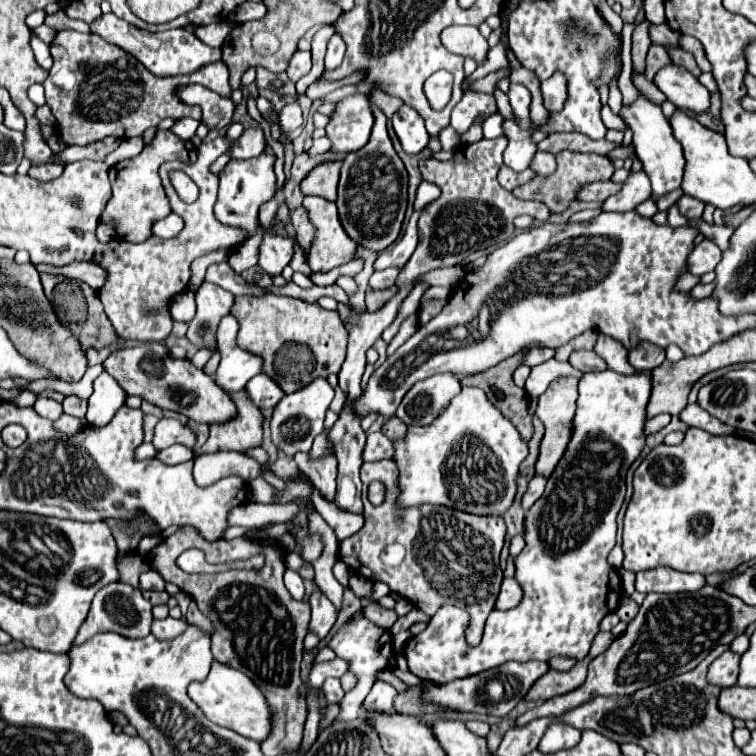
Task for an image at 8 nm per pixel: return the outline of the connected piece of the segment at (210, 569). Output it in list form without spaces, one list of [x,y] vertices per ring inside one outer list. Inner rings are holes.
[[[189,549],[177,557],[177,566],[187,573],[219,573],[231,569],[229,563],[209,564],[203,551]]]

